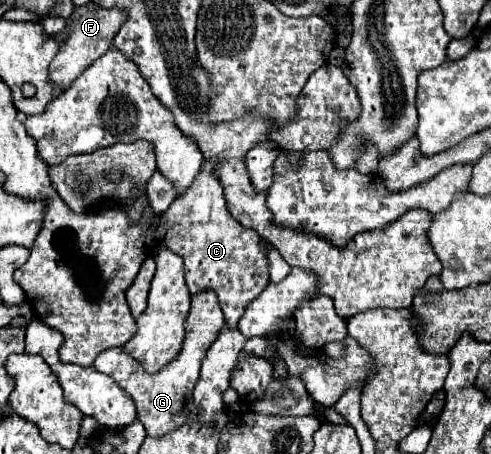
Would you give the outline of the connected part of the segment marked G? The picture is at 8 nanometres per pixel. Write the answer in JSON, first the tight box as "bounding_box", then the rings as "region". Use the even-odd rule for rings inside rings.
{"bounding_box":[95,289,225,437],"region":[[[205,289],[203,293],[191,295],[191,313],[187,317],[187,333],[181,347],[181,353],[177,359],[173,359],[169,365],[165,365],[159,373],[147,373],[141,369],[141,365],[127,353],[121,351],[121,347],[107,349],[103,355],[97,357],[95,369],[101,373],[107,373],[115,379],[115,383],[133,399],[137,407],[137,419],[143,423],[149,437],[163,437],[169,431],[181,427],[187,419],[187,405],[193,395],[193,387],[199,377],[201,363],[205,359],[205,353],[209,345],[217,339],[219,331],[223,329],[225,319],[221,313],[221,307],[217,303],[215,293]]]}

